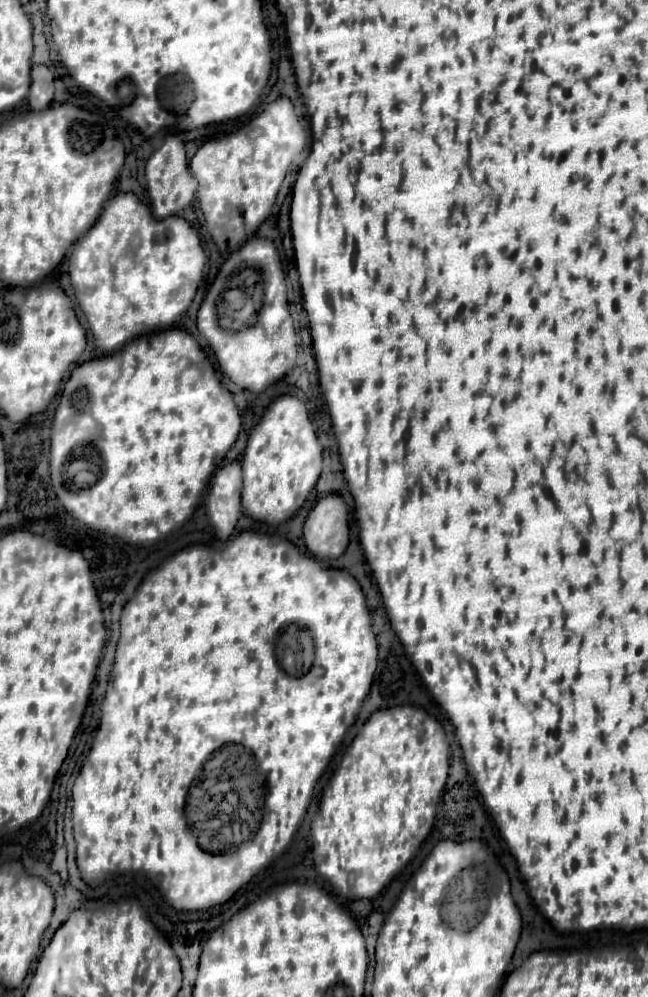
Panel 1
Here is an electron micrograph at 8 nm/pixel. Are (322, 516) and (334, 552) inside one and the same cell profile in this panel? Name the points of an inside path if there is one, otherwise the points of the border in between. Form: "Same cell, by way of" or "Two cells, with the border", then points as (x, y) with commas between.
Same cell, by way of (339, 532)

